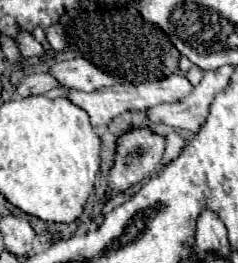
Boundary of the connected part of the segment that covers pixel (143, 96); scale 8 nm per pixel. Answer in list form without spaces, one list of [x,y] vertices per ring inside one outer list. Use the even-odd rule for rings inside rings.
[[[174,74],[170,78],[164,78],[158,82],[146,82],[146,84],[138,84],[138,86],[110,86],[110,88],[100,88],[94,92],[68,90],[66,98],[90,116],[92,126],[106,126],[114,116],[118,116],[126,110],[142,110],[142,108],[150,108],[156,104],[164,104],[164,102],[178,102],[184,96],[188,96],[190,92],[192,92],[192,84],[186,80],[186,76]]]

